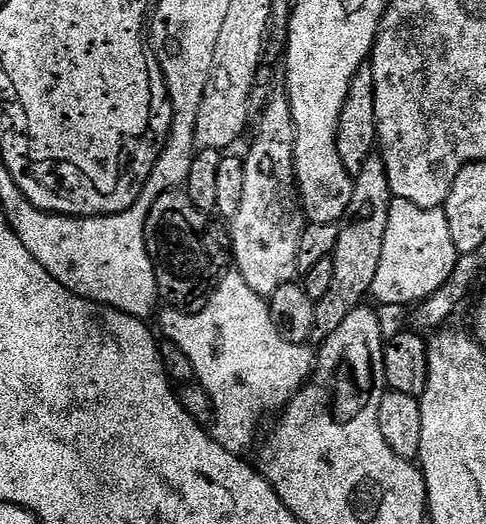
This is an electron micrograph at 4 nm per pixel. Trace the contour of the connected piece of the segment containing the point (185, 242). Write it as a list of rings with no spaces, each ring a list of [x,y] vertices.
[[[179,188],[161,195],[147,217],[147,250],[155,261],[159,293],[166,297],[168,294],[176,307],[202,307],[232,265],[230,233],[224,227],[222,230],[220,223],[211,217]]]

